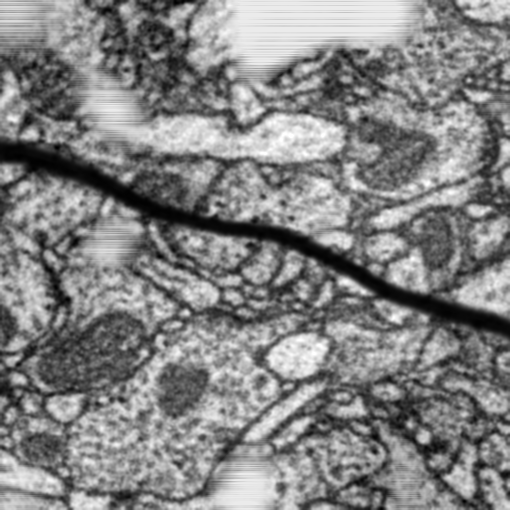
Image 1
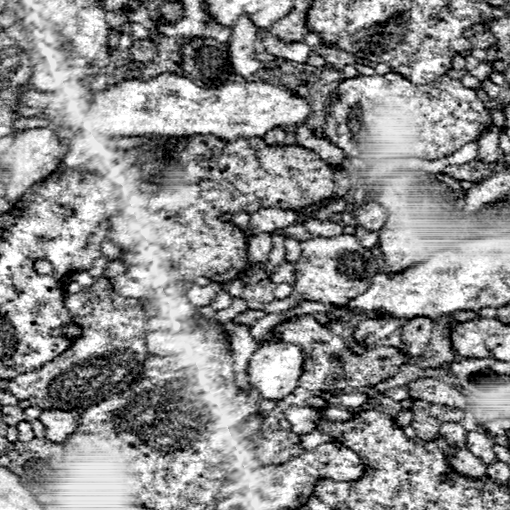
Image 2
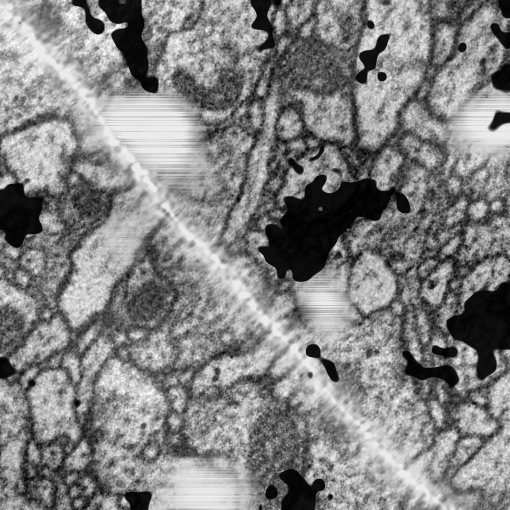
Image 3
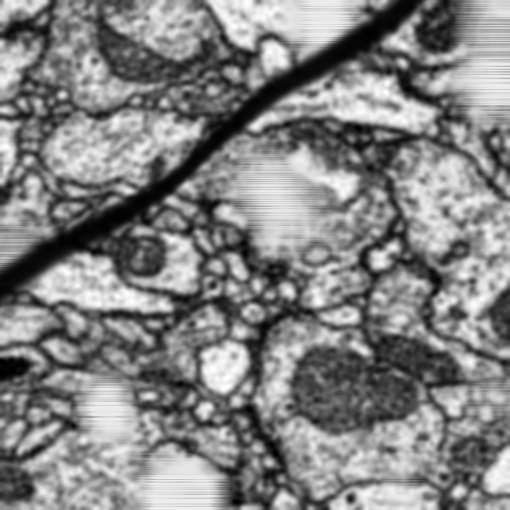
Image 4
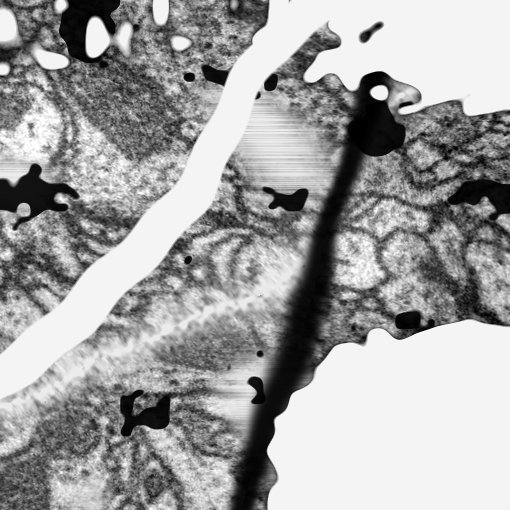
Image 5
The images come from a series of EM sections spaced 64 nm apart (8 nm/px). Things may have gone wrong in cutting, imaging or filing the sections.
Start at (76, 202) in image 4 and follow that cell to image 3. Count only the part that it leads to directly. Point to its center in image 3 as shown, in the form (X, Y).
(302, 7)

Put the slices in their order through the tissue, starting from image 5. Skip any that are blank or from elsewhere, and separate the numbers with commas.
5, 1, 3, 2, 4

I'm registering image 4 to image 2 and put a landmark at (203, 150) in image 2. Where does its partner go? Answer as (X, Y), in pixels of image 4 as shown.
(285, 139)

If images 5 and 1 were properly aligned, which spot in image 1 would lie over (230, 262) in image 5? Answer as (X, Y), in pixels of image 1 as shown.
(175, 235)

